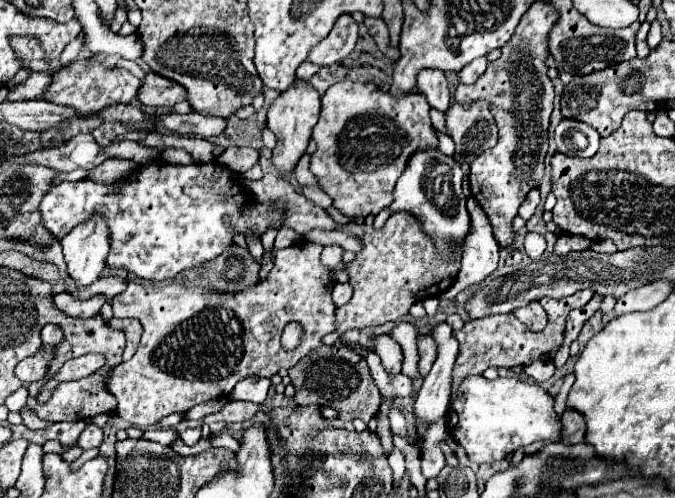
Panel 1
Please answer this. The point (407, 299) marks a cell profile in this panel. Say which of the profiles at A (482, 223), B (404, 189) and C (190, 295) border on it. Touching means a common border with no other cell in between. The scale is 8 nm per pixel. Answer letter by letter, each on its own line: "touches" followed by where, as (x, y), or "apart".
A: touches (458, 271)
B: touches (424, 232)
C: touches (332, 331)

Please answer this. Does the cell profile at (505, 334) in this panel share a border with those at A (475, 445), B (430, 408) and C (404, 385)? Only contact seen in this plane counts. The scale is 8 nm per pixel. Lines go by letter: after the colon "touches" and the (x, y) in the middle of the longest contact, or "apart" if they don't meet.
A: touches (463, 379)
B: touches (455, 359)
C: apart

